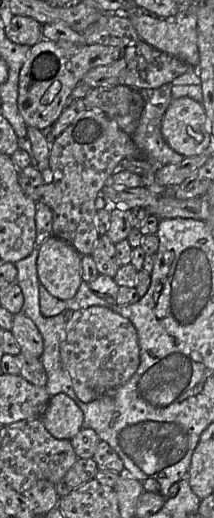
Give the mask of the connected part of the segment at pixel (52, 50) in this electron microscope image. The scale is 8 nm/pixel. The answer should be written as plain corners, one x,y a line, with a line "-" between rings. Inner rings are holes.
41,39
31,46
19,73
18,109
27,127
50,129
66,106
73,89
91,69
109,65
122,54
122,48
100,44
75,45
66,41

